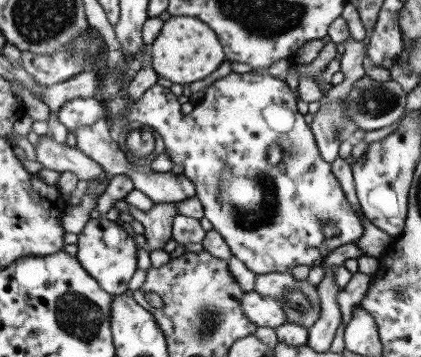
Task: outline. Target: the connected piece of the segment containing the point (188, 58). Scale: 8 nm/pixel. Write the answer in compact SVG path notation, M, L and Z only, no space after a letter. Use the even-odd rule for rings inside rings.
M170 16L163 21L158 35L149 46L151 47L149 63L160 82L168 80L178 85L194 83L204 79L225 61L216 34L194 17Z

